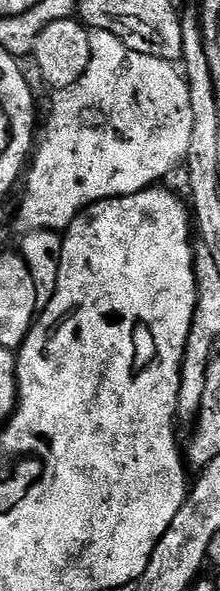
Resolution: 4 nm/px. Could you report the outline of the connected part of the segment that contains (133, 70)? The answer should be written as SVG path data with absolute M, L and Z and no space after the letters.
M92 30L89 33L90 40L90 64L83 76L73 86L65 90L57 90L51 96L52 115L48 118L48 131L43 131L38 142L38 149L30 162L30 169L26 174L28 187L24 190L24 199L18 202L18 218L24 221L29 231L54 230L63 232L83 210L88 209L101 198L121 198L127 194L137 194L139 190L146 190L157 185L159 178L164 178L176 165L183 163L190 152L191 137L193 135L194 117L190 106L190 92L188 81L179 69L175 70L172 62L167 62L154 56L146 56L142 52L134 52L118 36L114 36L105 30Z

